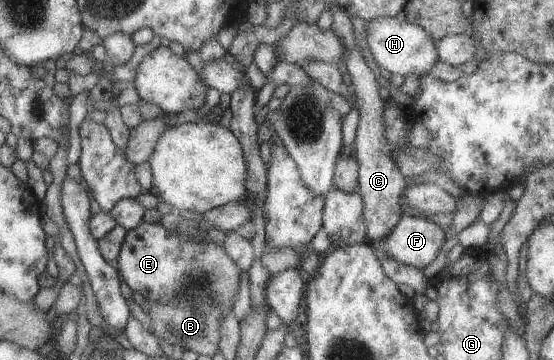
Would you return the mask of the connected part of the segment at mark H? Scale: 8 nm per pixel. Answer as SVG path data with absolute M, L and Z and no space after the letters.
M380 17L365 21L368 48L375 60L375 66L383 68L390 74L400 74L403 77L415 74L421 76L429 73L438 60L435 41L426 30L410 22L399 21L396 17Z

